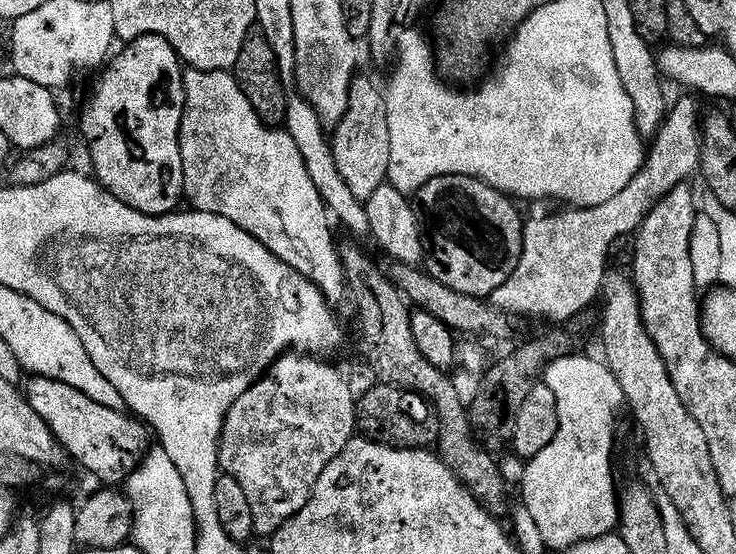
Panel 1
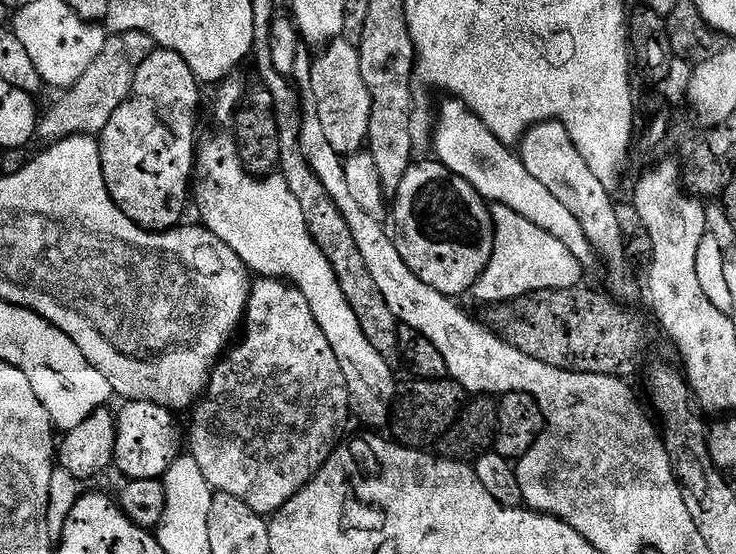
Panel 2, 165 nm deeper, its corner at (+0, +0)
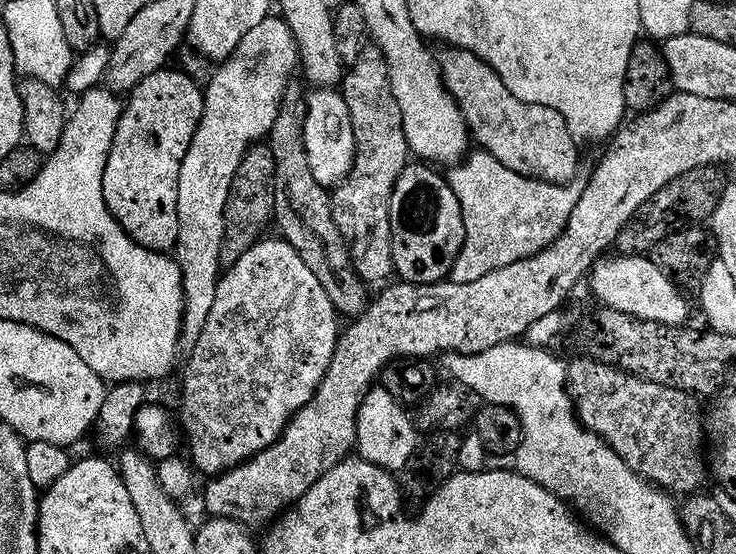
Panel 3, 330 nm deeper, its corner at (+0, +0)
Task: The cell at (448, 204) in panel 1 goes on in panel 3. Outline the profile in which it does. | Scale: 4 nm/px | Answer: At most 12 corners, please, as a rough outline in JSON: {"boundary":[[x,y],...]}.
{"boundary":[[412,162],[394,186],[392,267],[405,284],[452,275],[458,194]]}

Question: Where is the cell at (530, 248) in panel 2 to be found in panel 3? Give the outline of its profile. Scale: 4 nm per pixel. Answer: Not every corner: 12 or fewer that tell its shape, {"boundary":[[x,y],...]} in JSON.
{"boundary":[[473,151],[446,179],[466,226],[453,284],[549,248],[581,189]]}

